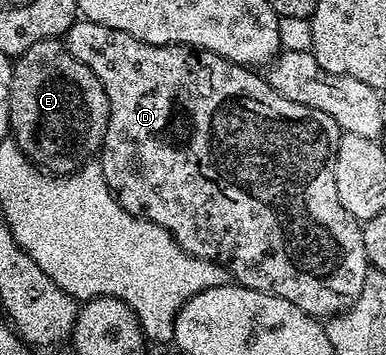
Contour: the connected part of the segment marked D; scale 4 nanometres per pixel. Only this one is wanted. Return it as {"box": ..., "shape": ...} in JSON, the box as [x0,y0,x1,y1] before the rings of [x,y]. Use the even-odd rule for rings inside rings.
{"box":[65,19,369,319],"shape":[[[77,19],[73,27],[69,27],[65,44],[67,50],[73,55],[73,59],[85,63],[85,67],[89,67],[93,75],[97,75],[101,87],[105,87],[105,95],[109,101],[109,117],[101,150],[101,164],[107,185],[121,203],[121,207],[125,207],[125,211],[129,211],[134,217],[143,217],[146,221],[165,227],[165,231],[173,235],[173,239],[188,255],[217,263],[222,269],[226,269],[238,284],[253,291],[257,291],[257,277],[253,275],[253,281],[251,277],[247,279],[247,255],[249,255],[249,265],[257,267],[255,271],[279,271],[279,265],[285,261],[285,251],[295,249],[295,247],[299,249],[301,245],[305,245],[307,243],[305,237],[309,237],[311,245],[315,243],[315,239],[321,239],[321,241],[325,241],[325,237],[337,239],[347,249],[345,251],[347,261],[337,269],[333,277],[325,279],[319,285],[315,283],[313,303],[307,303],[305,307],[301,307],[301,311],[305,311],[316,319],[330,319],[350,308],[350,305],[359,298],[369,266],[363,247],[363,231],[360,222],[356,221],[353,215],[349,215],[337,199],[337,189],[331,170],[333,164],[331,132],[336,132],[337,126],[333,119],[329,119],[329,115],[305,107],[301,103],[293,103],[293,99],[285,99],[285,95],[273,91],[266,76],[259,74],[258,77],[255,74],[258,72],[254,68],[235,65],[231,61],[226,61],[221,55],[210,53],[207,49],[193,49],[189,45],[150,45],[141,39],[133,39],[133,35],[125,31],[117,31],[113,27],[105,27],[101,23],[93,23],[86,19]],[[265,259],[271,261],[273,265],[271,269],[263,269]]]}

